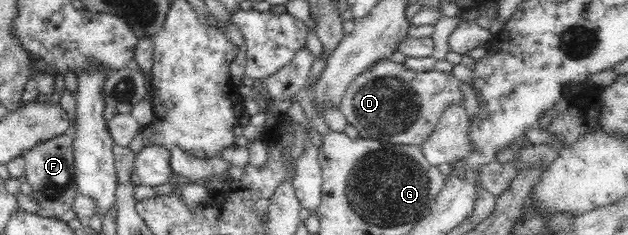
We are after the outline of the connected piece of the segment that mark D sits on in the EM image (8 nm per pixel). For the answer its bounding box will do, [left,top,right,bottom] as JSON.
[340,57,465,146]

